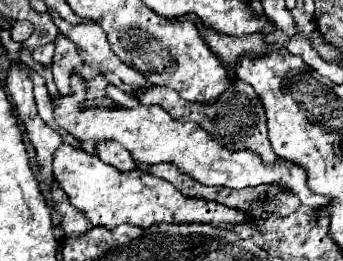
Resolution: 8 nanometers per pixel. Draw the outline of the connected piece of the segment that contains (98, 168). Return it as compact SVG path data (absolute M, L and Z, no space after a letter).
M64 143L54 153L54 177L58 179L60 187L66 191L70 203L78 207L92 225L102 225L106 229L114 229L120 223L130 223L138 227L150 227L158 223L244 223L252 221L248 213L240 209L230 209L226 205L206 201L206 199L190 199L184 197L176 187L160 177L146 175L140 169L122 173L116 167L102 163L96 155L86 151L78 151L72 145Z

